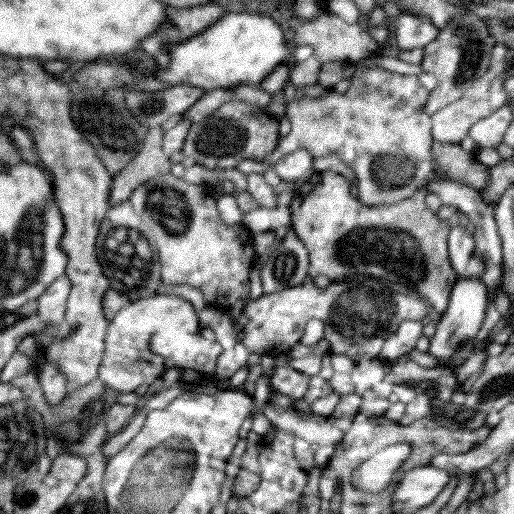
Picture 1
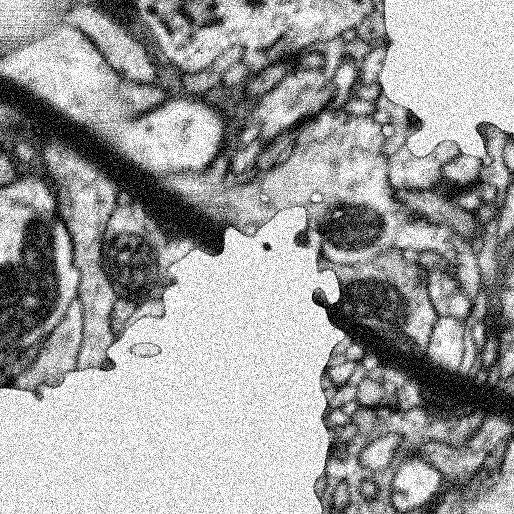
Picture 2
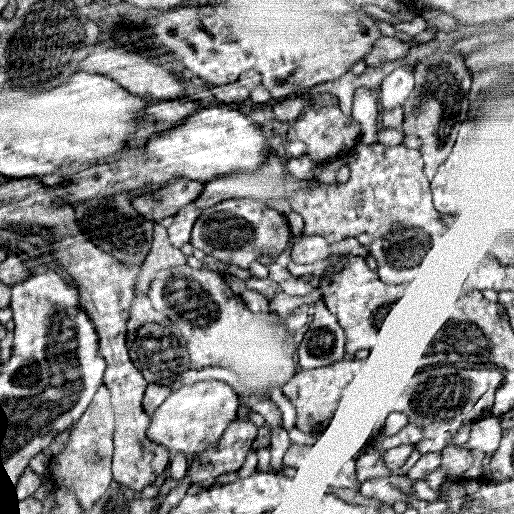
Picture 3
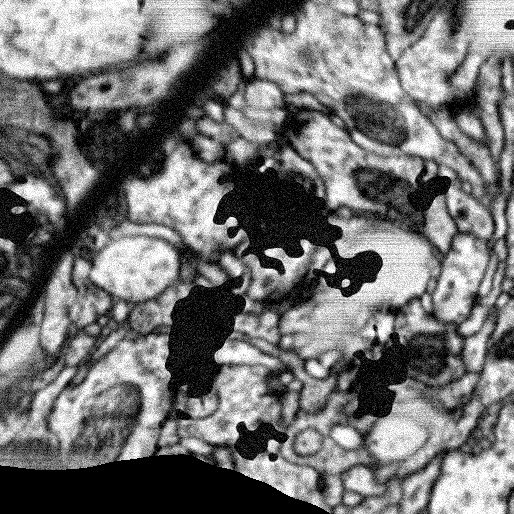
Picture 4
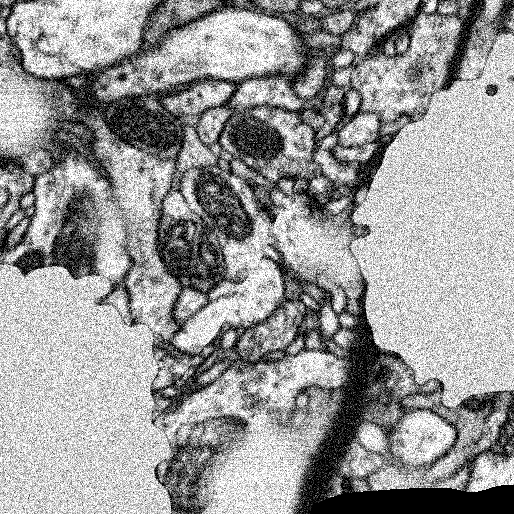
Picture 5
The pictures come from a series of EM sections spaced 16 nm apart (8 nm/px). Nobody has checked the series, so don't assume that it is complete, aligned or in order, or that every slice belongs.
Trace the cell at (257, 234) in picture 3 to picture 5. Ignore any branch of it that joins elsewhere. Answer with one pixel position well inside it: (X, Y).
(273, 142)

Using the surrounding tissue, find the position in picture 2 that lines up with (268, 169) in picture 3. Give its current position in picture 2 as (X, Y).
(212, 167)

